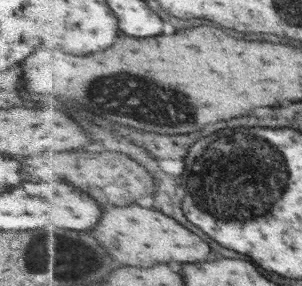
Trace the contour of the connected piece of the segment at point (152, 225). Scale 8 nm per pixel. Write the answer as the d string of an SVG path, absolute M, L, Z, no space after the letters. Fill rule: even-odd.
M125 206L103 212L103 220L99 220L99 228L93 230L93 236L107 248L107 252L125 266L151 266L153 262L197 262L205 260L211 252L209 244L183 228L177 220L165 216L163 212L149 210L143 206Z

